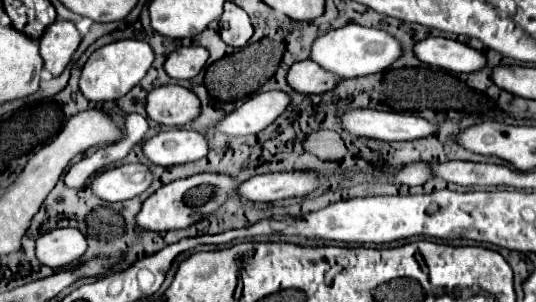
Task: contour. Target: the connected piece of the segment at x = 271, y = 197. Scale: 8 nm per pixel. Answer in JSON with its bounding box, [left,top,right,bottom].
[238,173,316,203]

